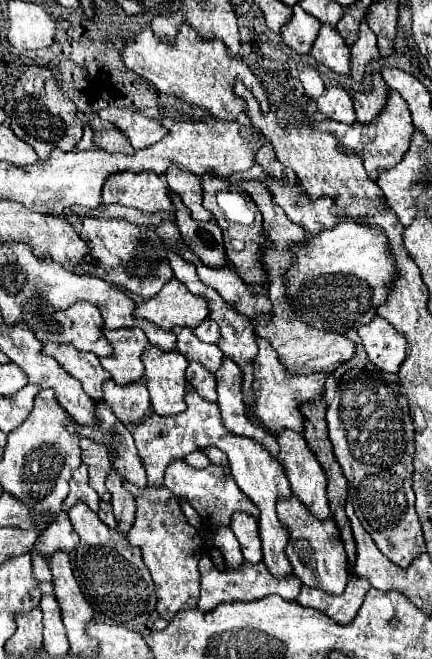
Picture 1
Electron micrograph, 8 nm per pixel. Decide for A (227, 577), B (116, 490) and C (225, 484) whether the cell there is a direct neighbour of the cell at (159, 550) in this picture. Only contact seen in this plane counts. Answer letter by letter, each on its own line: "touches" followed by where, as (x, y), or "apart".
A: touches (199, 579)
B: touches (134, 503)
C: touches (171, 491)

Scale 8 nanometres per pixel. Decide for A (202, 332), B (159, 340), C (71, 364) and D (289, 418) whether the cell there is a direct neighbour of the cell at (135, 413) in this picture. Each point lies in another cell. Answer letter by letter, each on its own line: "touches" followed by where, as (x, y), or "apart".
A: apart
B: apart
C: touches (102, 388)
D: apart

